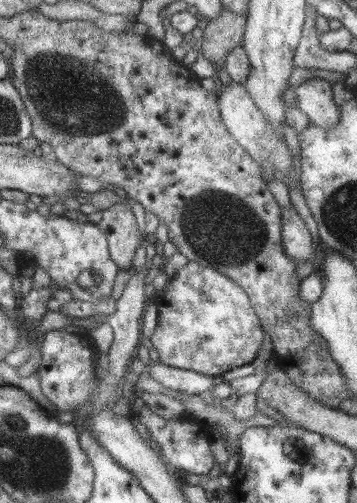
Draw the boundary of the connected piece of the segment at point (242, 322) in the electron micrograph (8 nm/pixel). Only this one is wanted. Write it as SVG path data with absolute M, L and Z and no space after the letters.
M188 261L152 301L158 314L150 342L163 365L220 376L233 367L251 364L261 345L263 330L248 295L210 267Z

